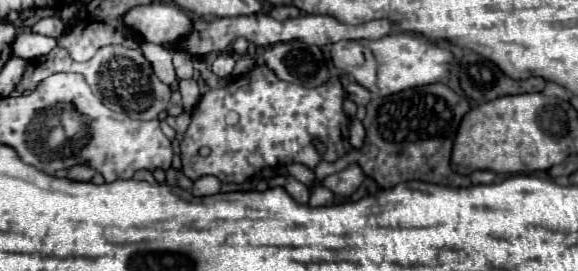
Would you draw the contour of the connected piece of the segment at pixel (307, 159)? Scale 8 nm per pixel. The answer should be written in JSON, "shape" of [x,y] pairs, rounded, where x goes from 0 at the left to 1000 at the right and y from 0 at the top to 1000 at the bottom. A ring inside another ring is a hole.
{"shape":[[[443,244],[398,317],[360,332],[336,391],[332,450],[311,524],[315,635],[329,664],[367,642],[384,672],[419,679],[460,613],[519,598],[547,620],[554,590],[578,598],[606,554],[592,369],[595,332],[585,288],[571,288],[564,325],[516,325],[516,310],[481,295],[467,251]],[[398,406],[412,421],[408,458],[388,443]],[[543,517],[561,524],[561,568],[543,546]]]}

